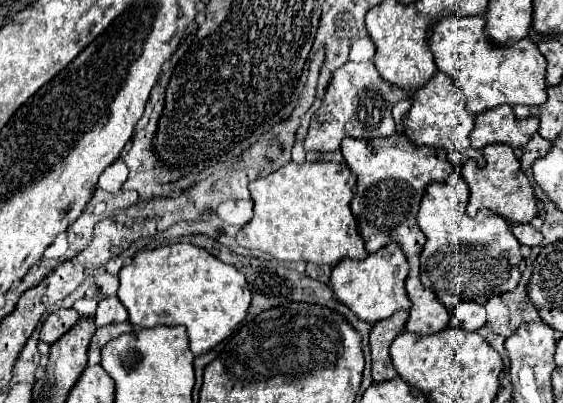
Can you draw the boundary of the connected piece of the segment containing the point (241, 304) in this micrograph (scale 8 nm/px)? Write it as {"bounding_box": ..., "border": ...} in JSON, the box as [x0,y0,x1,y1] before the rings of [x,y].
{"bounding_box":[117,243,251,357],"border":[[[177,243],[167,247],[157,247],[153,251],[143,251],[135,255],[133,263],[119,271],[121,287],[117,297],[129,311],[129,321],[135,327],[157,327],[157,325],[185,325],[189,333],[189,347],[195,357],[209,353],[221,341],[229,339],[237,325],[247,317],[251,305],[251,291],[241,271],[211,257],[201,247],[189,243]]]}

